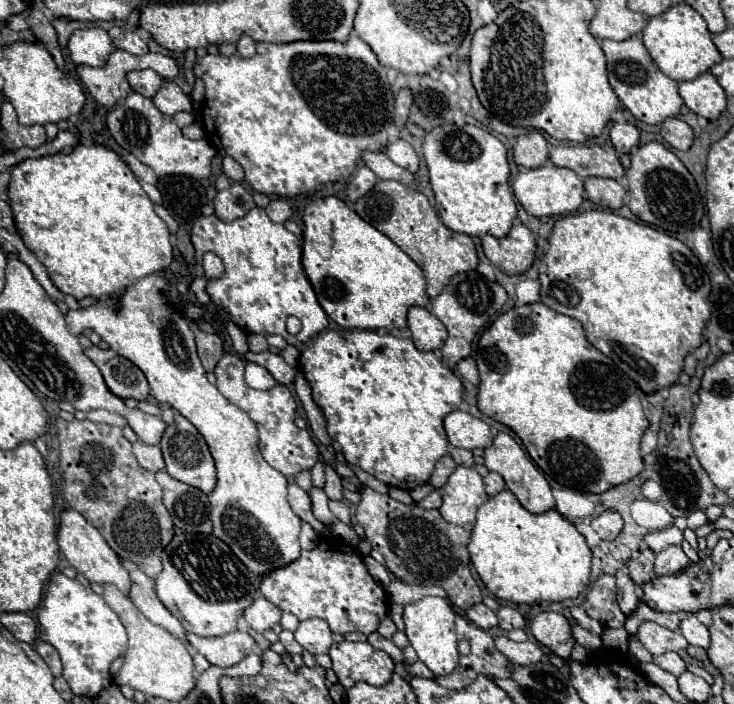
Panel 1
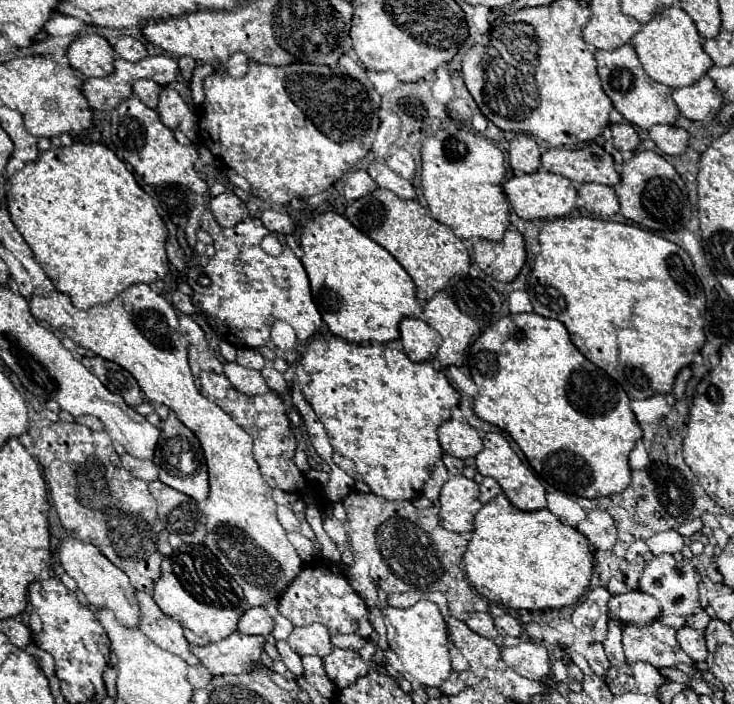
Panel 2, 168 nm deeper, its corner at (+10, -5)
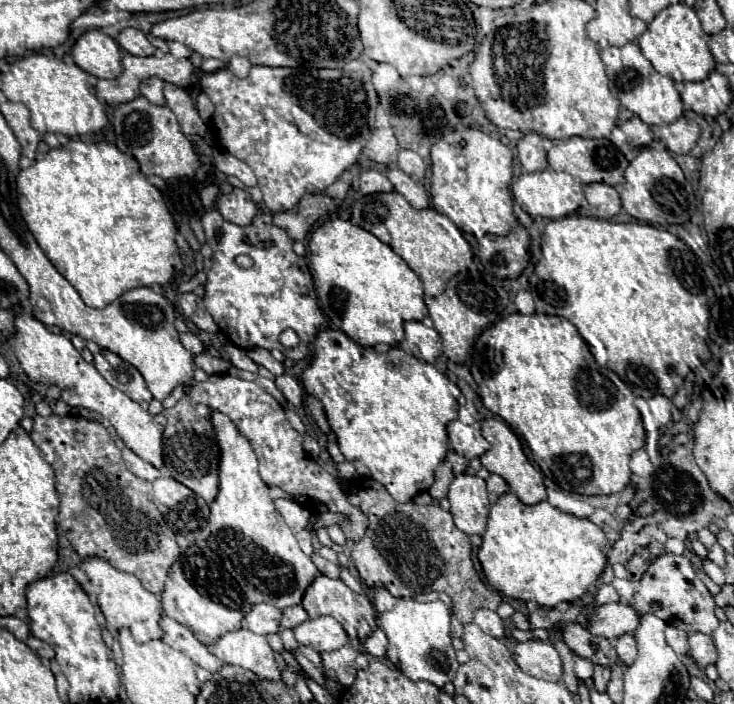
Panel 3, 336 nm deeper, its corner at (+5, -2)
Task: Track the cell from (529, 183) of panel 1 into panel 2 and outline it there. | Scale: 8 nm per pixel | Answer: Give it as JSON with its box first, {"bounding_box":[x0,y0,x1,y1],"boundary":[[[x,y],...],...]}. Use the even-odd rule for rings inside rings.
{"bounding_box":[503,169,577,219],"boundary":[[[545,169],[533,173],[515,173],[505,181],[503,191],[513,205],[517,217],[521,219],[549,219],[549,217],[567,216],[576,208],[577,189],[575,183],[563,175],[549,173]]]}

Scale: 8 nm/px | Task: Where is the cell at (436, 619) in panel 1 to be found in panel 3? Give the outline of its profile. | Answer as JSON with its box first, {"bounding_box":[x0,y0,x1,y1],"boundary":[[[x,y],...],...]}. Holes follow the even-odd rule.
{"bounding_box":[380,600,458,688],"boundary":[[[400,600],[392,610],[380,616],[380,628],[388,638],[388,660],[410,680],[426,680],[442,688],[452,682],[458,662],[450,640],[450,610],[444,602]]]}

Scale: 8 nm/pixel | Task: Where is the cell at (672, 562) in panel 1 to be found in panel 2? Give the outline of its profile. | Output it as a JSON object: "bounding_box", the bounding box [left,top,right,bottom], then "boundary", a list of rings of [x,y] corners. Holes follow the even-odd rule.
{"bounding_box":[639,555,709,629],"boundary":[[[673,555],[653,557],[653,559],[643,567],[643,571],[641,571],[639,587],[661,601],[665,615],[685,615],[685,617],[689,619],[689,625],[691,625],[691,627],[705,629],[709,617],[707,617],[707,613],[705,613],[703,609],[699,609],[695,569],[693,569],[693,565],[691,565],[689,561],[681,561],[681,563],[679,563]]]}

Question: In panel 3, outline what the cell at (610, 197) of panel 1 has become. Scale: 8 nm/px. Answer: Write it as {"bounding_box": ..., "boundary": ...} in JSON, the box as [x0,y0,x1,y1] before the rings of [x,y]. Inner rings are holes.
{"bounding_box":[584,184,620,218],"boundary":[[[586,184],[584,186],[584,196],[592,208],[592,216],[596,218],[612,218],[620,212],[620,196],[614,186],[608,184]]]}

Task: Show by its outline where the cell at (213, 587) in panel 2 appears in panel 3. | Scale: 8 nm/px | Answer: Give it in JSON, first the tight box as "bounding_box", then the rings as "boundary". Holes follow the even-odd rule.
{"bounding_box":[162,548,244,646],"boundary":[[[188,548],[178,556],[170,568],[166,588],[162,592],[164,612],[194,632],[196,640],[206,646],[218,642],[226,632],[240,630],[244,618],[244,594],[234,578],[226,572],[222,562],[208,548]]]}

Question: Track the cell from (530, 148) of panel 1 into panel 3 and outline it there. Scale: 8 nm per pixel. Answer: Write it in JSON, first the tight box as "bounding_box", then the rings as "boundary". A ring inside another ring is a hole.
{"bounding_box":[518,134,548,172],"boundary":[[[526,134],[518,140],[518,160],[528,172],[540,172],[548,168],[546,150],[542,146],[540,134]]]}

